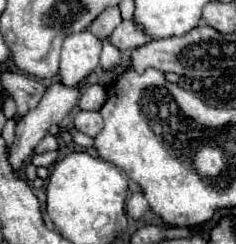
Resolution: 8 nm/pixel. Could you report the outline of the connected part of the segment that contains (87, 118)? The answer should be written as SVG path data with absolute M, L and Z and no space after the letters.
M79 112L75 116L75 128L91 138L95 138L103 130L103 118L99 112Z

